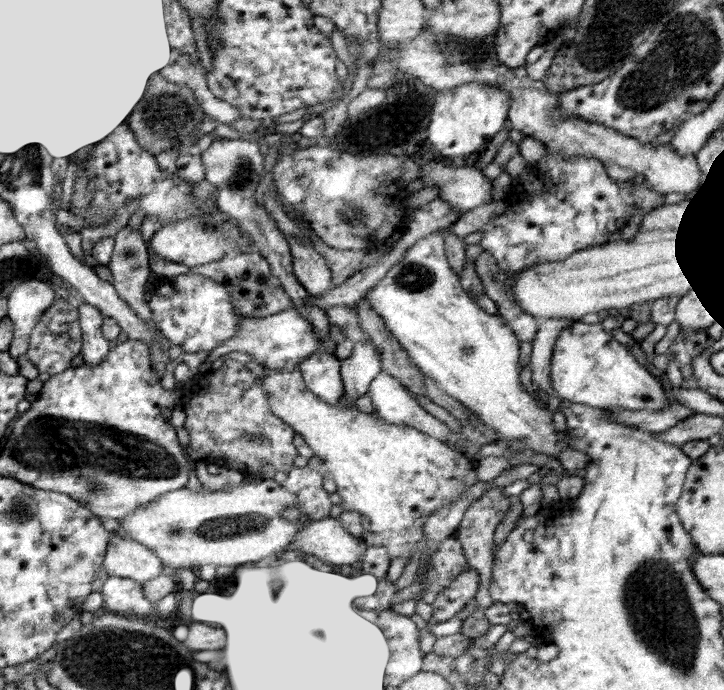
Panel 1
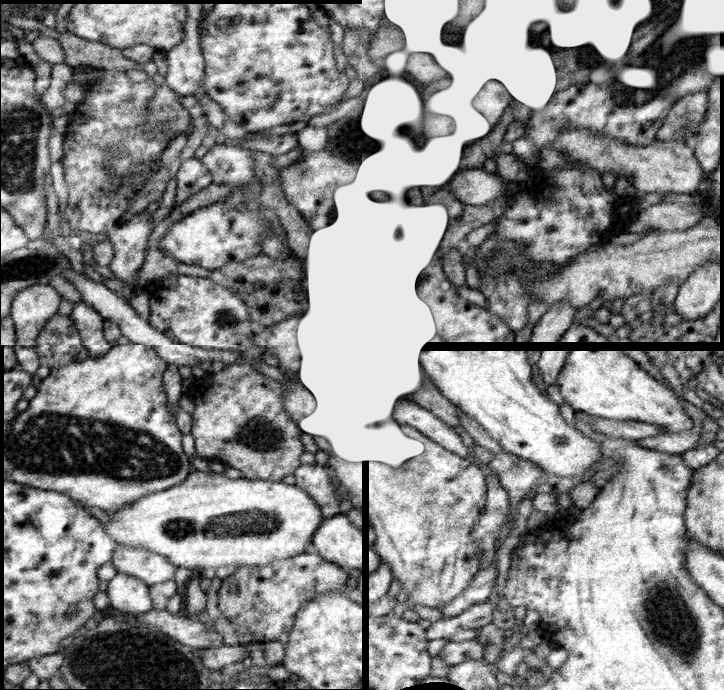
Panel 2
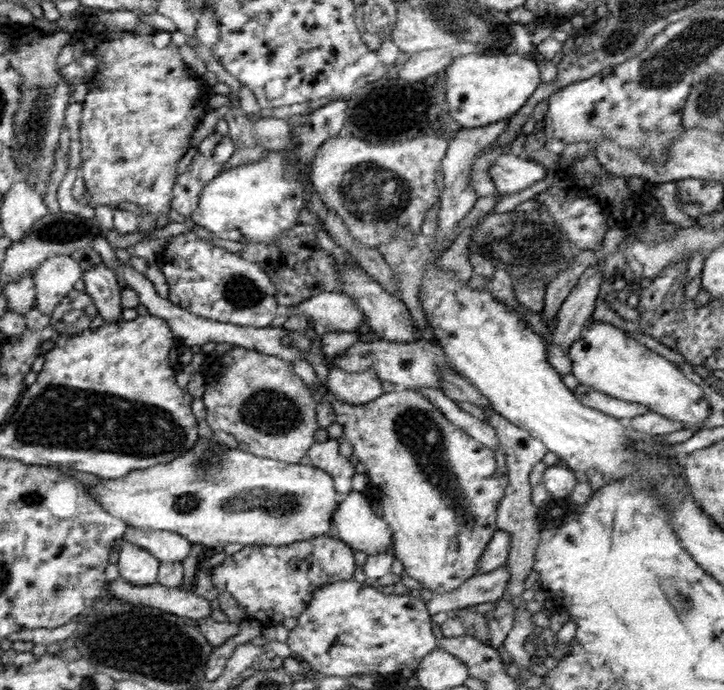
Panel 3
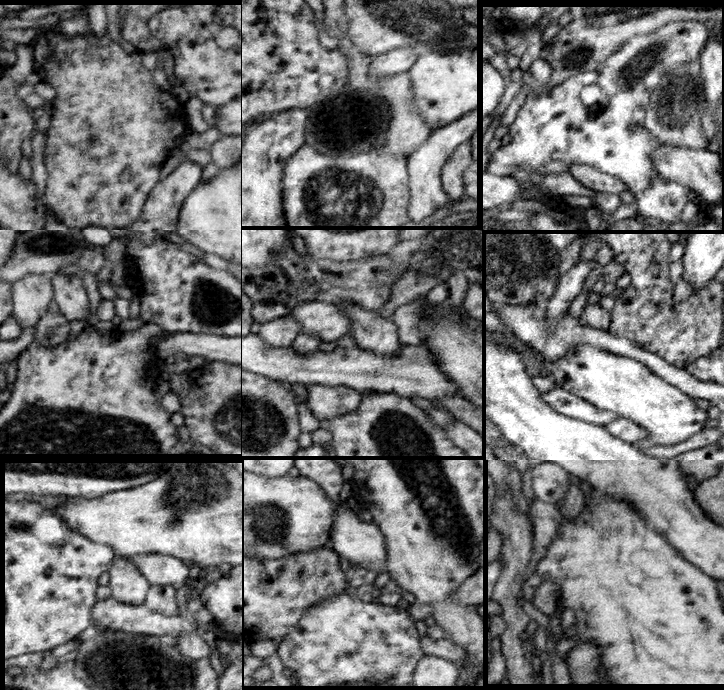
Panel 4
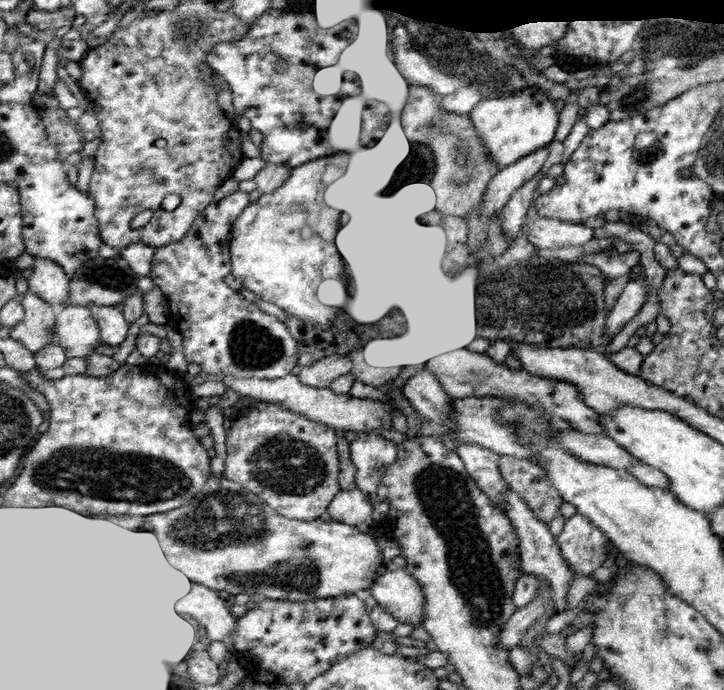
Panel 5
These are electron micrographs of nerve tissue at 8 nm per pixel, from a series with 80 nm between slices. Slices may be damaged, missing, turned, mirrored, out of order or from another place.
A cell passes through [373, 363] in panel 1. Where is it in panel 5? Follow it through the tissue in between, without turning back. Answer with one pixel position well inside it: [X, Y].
[371, 453]

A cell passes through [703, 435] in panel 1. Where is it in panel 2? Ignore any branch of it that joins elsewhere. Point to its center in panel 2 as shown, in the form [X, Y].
[667, 444]

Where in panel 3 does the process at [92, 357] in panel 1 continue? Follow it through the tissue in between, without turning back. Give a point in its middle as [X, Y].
[100, 283]

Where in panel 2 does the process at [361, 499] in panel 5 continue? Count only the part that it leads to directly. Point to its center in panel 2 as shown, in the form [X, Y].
[316, 481]

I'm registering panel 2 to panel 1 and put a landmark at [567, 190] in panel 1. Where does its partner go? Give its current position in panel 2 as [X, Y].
[562, 187]

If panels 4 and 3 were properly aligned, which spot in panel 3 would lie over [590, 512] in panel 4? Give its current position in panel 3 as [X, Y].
[603, 515]

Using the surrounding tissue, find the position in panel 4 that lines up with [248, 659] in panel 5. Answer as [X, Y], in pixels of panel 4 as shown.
[226, 628]

